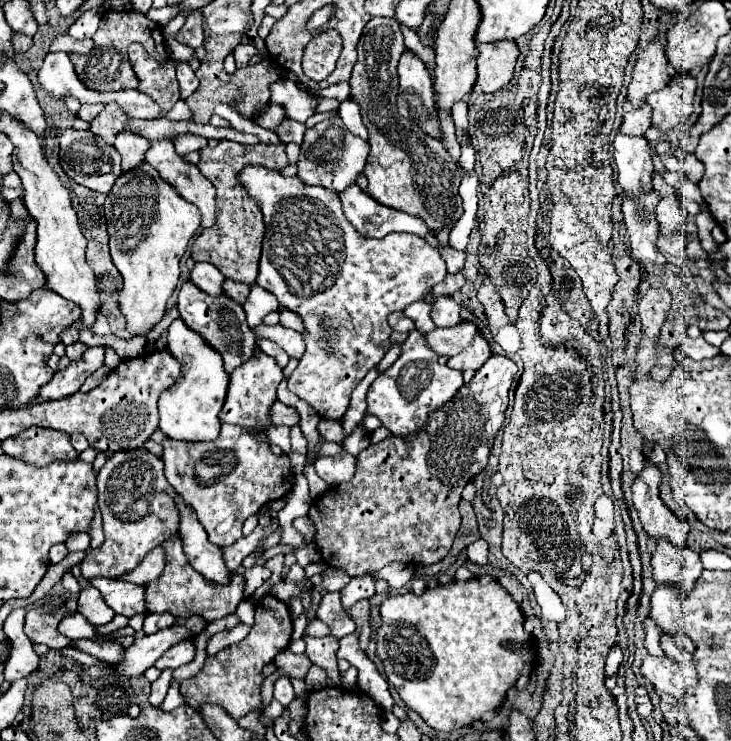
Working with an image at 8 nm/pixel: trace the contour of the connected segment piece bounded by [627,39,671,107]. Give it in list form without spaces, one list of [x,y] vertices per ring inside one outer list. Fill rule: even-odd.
[[[653,39],[639,55],[631,73],[631,83],[629,83],[629,99],[633,107],[639,107],[641,101],[653,93],[663,89],[669,83],[671,69],[665,57],[665,49],[659,43],[659,39]]]

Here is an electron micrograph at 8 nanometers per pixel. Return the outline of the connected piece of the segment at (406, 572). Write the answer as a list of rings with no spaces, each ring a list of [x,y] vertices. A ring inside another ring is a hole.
[[[393,562],[391,565],[371,574],[371,577],[377,581],[383,579],[393,588],[401,588],[414,576],[412,565],[405,565],[399,562]]]

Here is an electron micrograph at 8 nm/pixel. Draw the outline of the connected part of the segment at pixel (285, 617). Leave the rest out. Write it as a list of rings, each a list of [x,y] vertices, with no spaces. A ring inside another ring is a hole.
[[[265,595],[255,609],[255,623],[251,627],[251,633],[231,647],[225,647],[217,655],[209,655],[203,669],[185,681],[181,685],[183,695],[187,697],[187,705],[193,709],[201,703],[215,703],[223,707],[235,721],[247,715],[249,711],[257,709],[261,705],[261,669],[275,659],[279,651],[283,651],[291,641],[293,631],[293,619],[289,613],[289,607],[279,601],[273,595]]]

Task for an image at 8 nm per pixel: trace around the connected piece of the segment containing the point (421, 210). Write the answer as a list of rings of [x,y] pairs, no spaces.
[[[373,17],[357,43],[359,59],[353,67],[349,85],[351,99],[359,103],[363,123],[369,129],[371,151],[363,169],[369,181],[367,193],[387,207],[419,215],[431,231],[441,231],[463,215],[461,197],[457,193],[461,177],[441,139],[429,137],[419,125],[403,119],[397,111],[397,61],[403,51],[403,33],[397,19]]]

